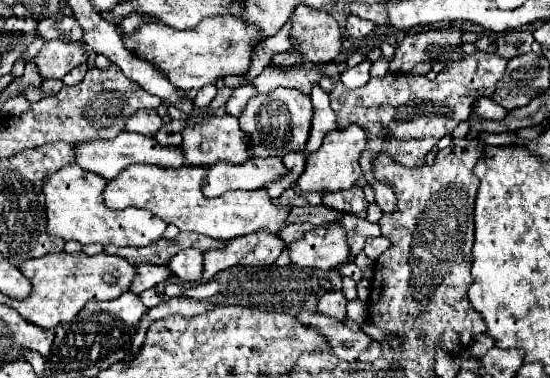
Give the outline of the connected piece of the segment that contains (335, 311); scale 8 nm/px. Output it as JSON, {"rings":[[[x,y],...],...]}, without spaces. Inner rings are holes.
{"rings":[[[342,291],[326,293],[326,295],[320,299],[320,303],[318,303],[318,311],[342,319],[342,317],[346,315],[346,303],[348,303],[348,299],[344,297]]]}

